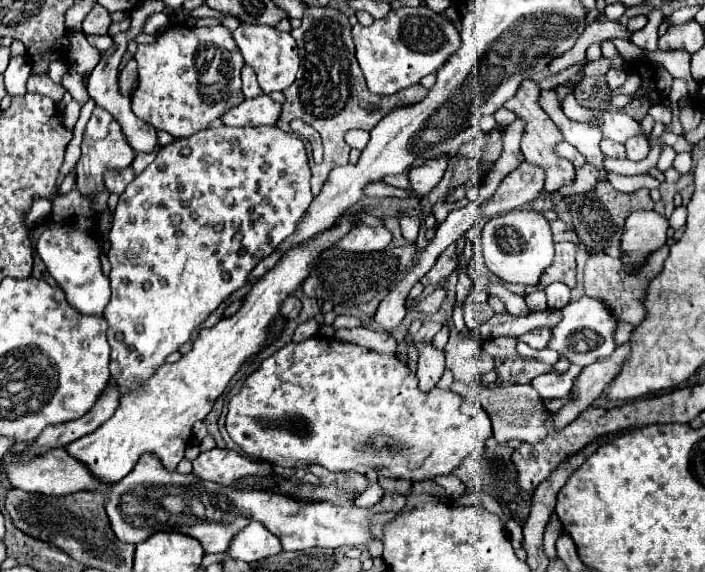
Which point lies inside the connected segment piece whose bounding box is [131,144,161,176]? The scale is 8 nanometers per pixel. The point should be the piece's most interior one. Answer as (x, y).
(141, 161)

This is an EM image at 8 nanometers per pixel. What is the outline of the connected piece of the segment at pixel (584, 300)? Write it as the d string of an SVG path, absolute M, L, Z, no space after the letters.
M582 296L576 302L570 302L562 308L562 320L554 326L552 336L548 340L548 348L554 348L560 358L570 360L570 364L578 364L580 368L596 362L598 358L610 356L614 352L614 328L616 320L612 320L608 308L598 304L598 300Z

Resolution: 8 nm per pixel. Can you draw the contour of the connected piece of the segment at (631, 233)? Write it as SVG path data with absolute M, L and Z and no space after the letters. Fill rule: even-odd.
M648 210L648 212L632 212L628 218L626 218L626 230L622 234L622 250L628 252L626 258L622 258L622 262L626 264L642 264L646 260L646 256L654 250L658 250L660 246L666 244L666 230L670 228L668 220L658 214L656 210Z

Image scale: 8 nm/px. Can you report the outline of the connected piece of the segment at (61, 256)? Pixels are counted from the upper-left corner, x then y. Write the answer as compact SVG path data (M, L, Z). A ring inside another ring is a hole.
M78 190L60 194L54 200L50 228L38 238L36 254L44 260L48 272L56 278L58 286L66 292L68 304L80 314L102 314L110 300L110 280L100 266L100 248L96 242L96 214L90 208L90 200Z

